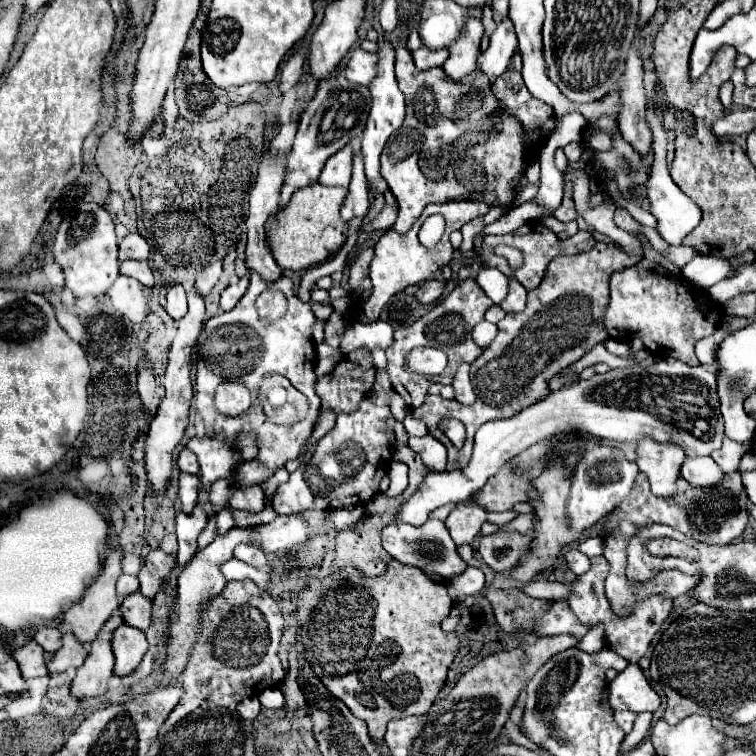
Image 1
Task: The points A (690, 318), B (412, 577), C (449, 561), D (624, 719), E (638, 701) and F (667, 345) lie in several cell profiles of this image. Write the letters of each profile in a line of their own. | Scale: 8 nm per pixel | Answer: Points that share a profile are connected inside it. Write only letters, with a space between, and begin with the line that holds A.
A F
B
C
D
E

